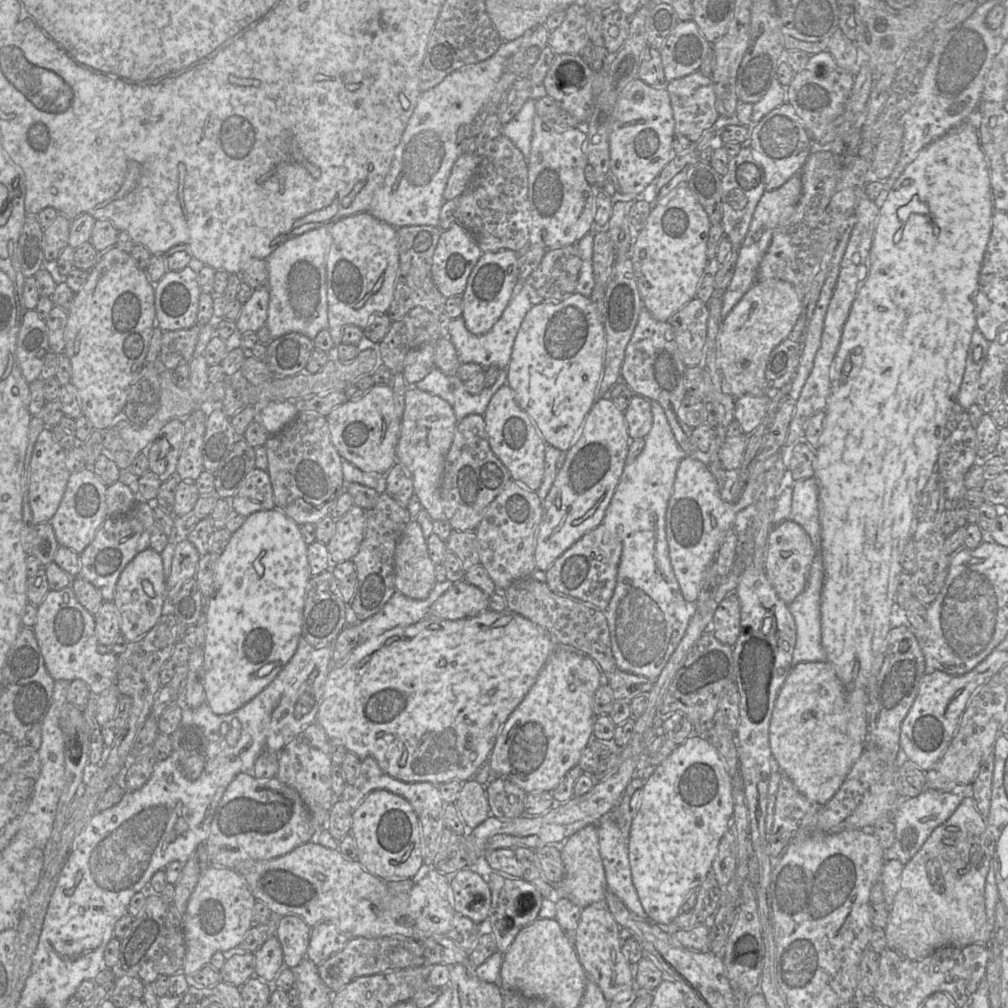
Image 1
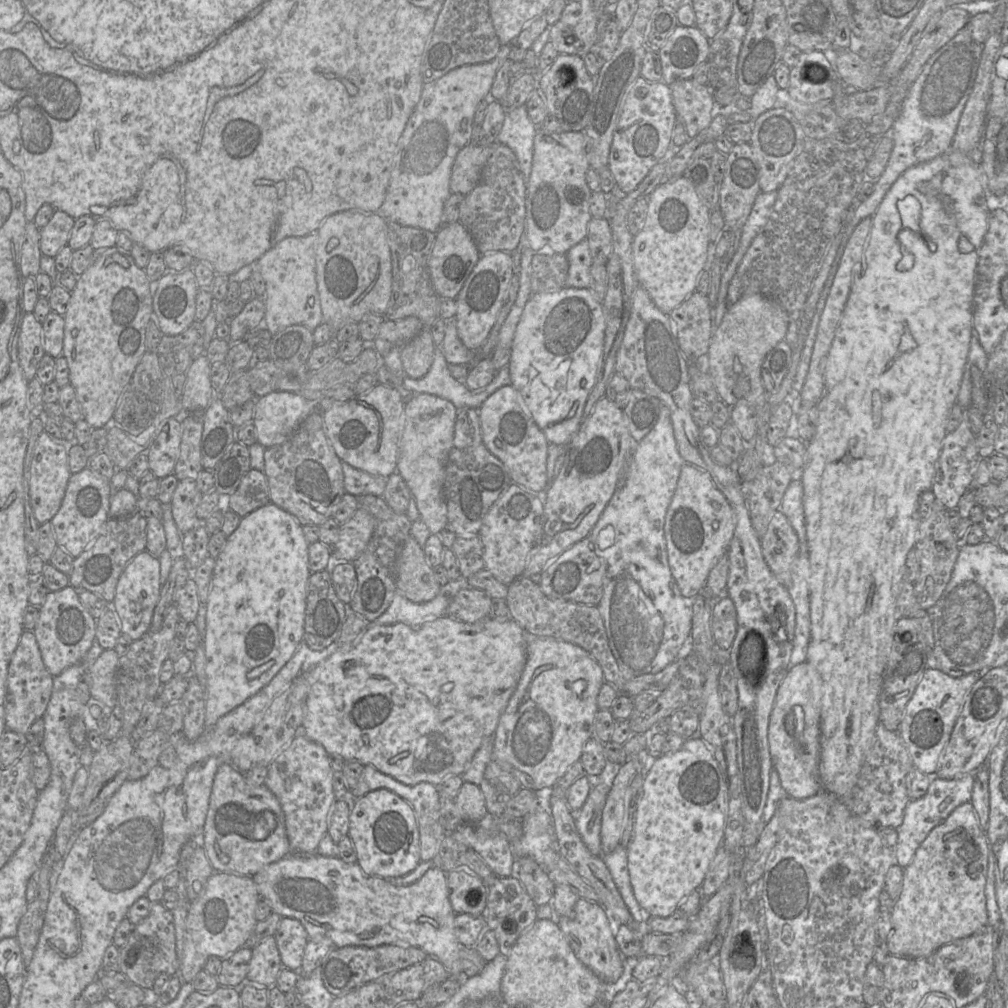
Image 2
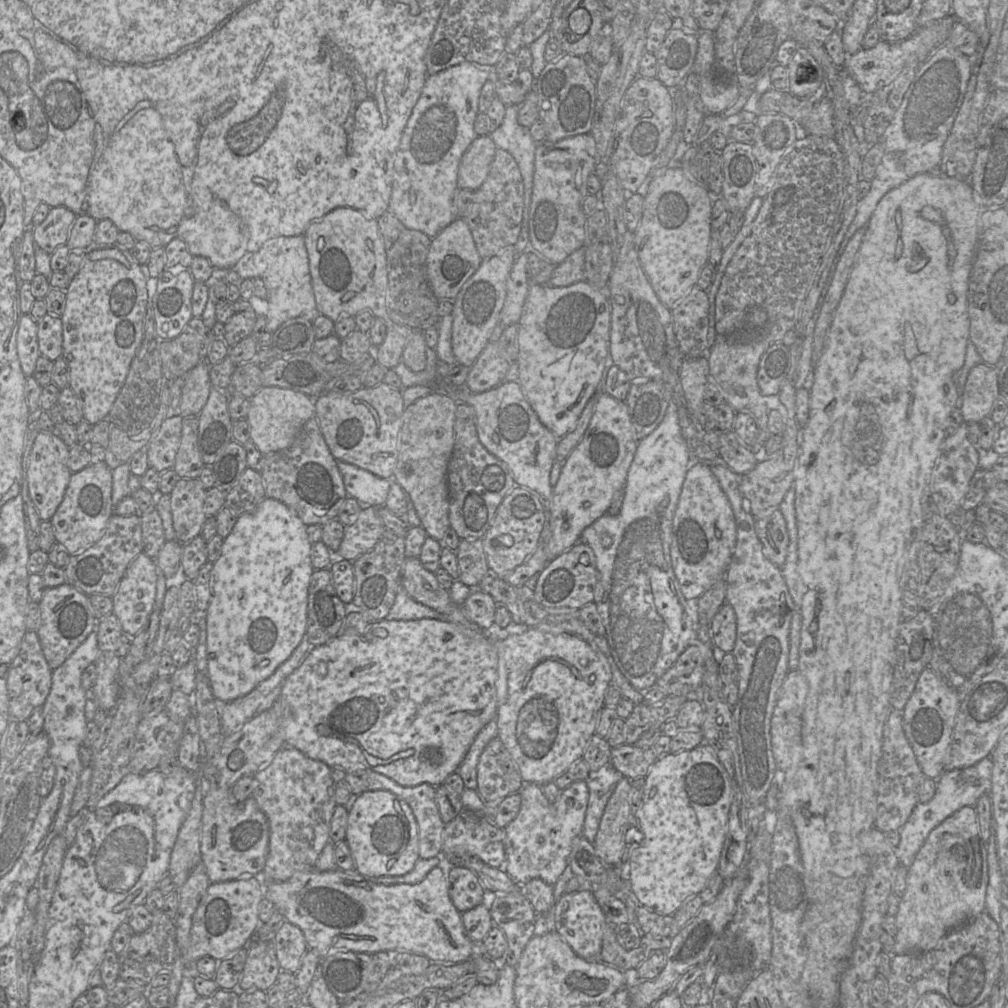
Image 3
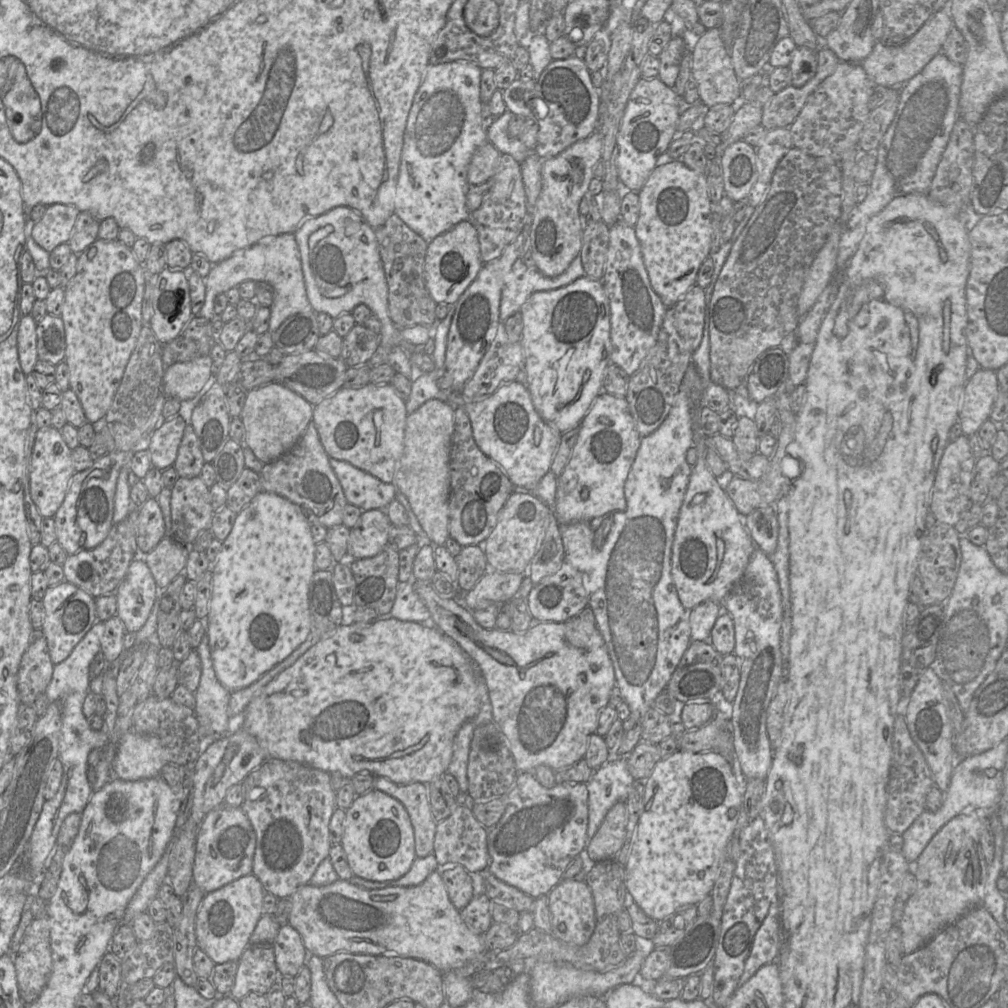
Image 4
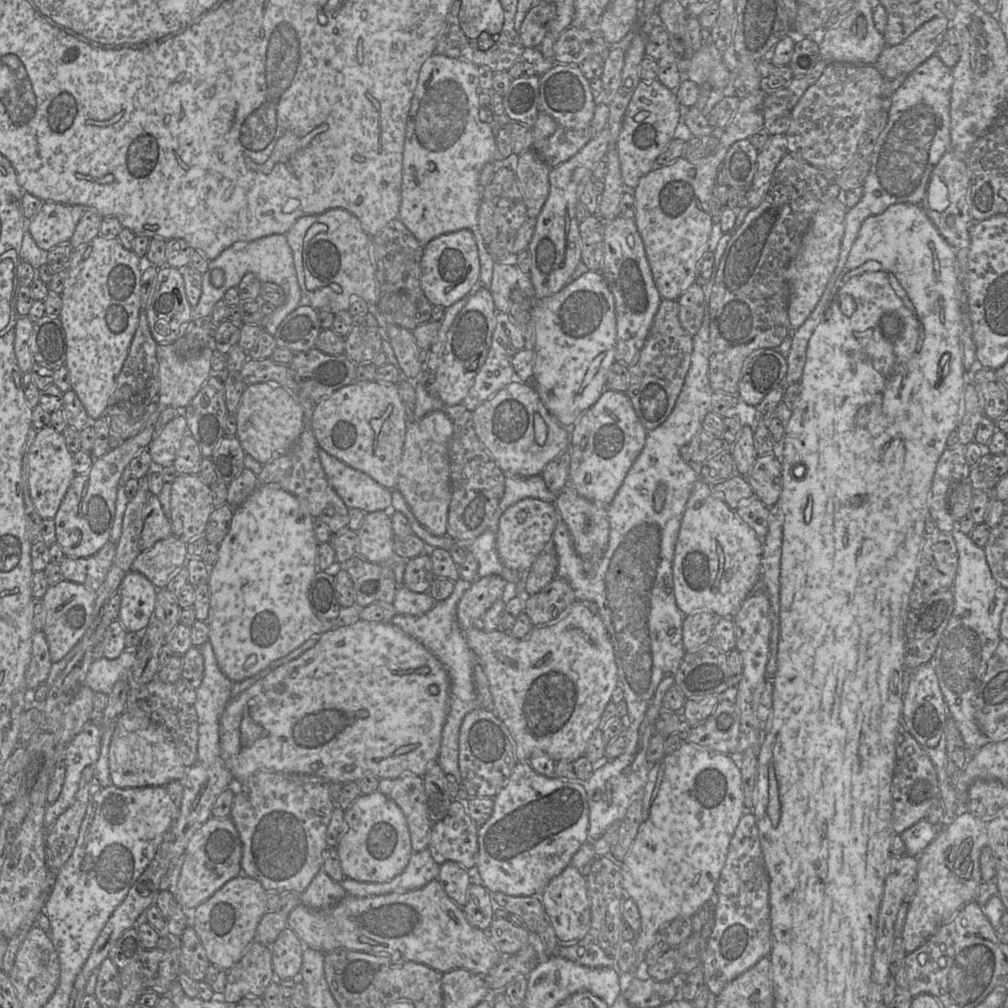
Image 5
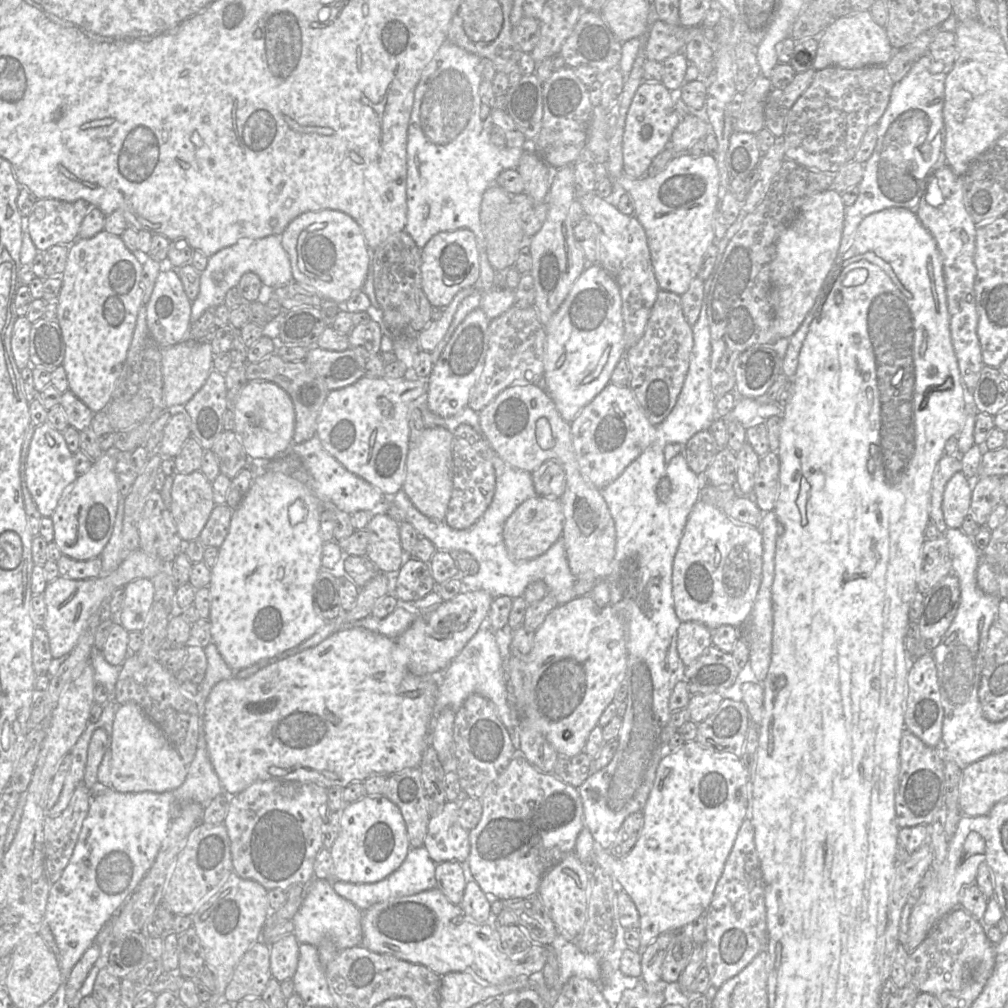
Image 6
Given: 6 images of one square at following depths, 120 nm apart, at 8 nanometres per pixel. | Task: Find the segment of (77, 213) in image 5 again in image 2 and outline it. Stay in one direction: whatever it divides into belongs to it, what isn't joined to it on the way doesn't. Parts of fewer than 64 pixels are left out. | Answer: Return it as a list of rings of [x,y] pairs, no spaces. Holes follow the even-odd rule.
[[[55,210],[49,222],[40,227],[40,250],[42,255],[55,257],[65,246],[68,246],[75,218],[62,210]]]

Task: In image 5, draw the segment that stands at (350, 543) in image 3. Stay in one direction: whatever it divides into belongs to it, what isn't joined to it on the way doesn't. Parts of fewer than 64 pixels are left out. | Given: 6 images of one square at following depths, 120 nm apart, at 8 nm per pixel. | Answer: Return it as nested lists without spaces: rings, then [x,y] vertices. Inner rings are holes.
[[[385,511],[366,513],[357,533],[357,555],[372,563],[394,566],[397,558],[390,515]]]

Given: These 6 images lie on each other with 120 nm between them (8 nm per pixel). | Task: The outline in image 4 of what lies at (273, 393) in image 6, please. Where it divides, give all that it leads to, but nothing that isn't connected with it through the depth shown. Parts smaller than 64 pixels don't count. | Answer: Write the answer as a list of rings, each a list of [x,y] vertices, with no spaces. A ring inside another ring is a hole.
[[[270,382],[247,393],[240,419],[245,427],[243,446],[249,447],[264,464],[290,451],[312,422],[314,406],[306,399],[279,384]]]

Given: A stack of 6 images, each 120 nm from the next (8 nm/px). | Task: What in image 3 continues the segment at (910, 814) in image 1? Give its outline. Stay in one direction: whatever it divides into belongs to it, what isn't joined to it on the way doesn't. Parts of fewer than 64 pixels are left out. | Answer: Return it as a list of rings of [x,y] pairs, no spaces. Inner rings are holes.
[[[986,757],[973,766],[945,771],[937,780],[934,797],[926,803],[918,803],[907,822],[899,830],[900,842],[895,848],[900,865],[909,868],[929,834],[944,820],[965,806],[974,806],[979,798],[990,794],[993,761]]]

